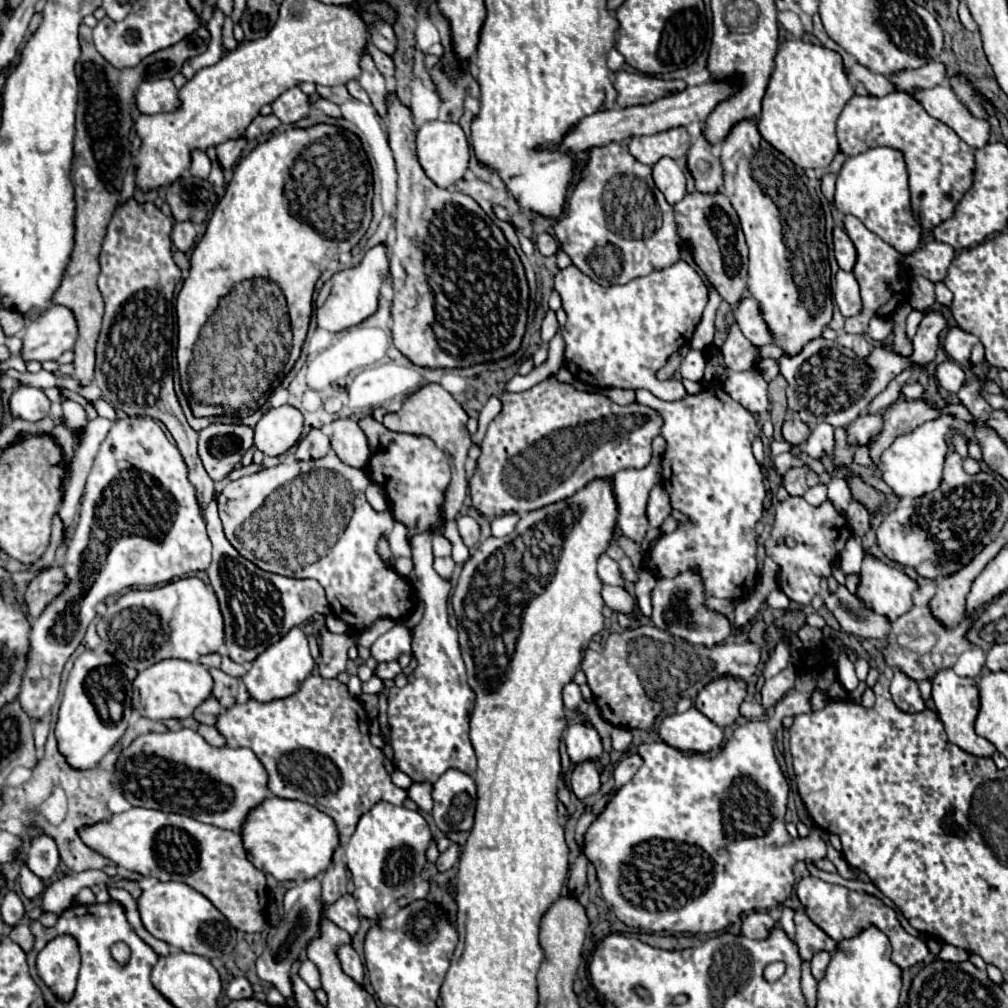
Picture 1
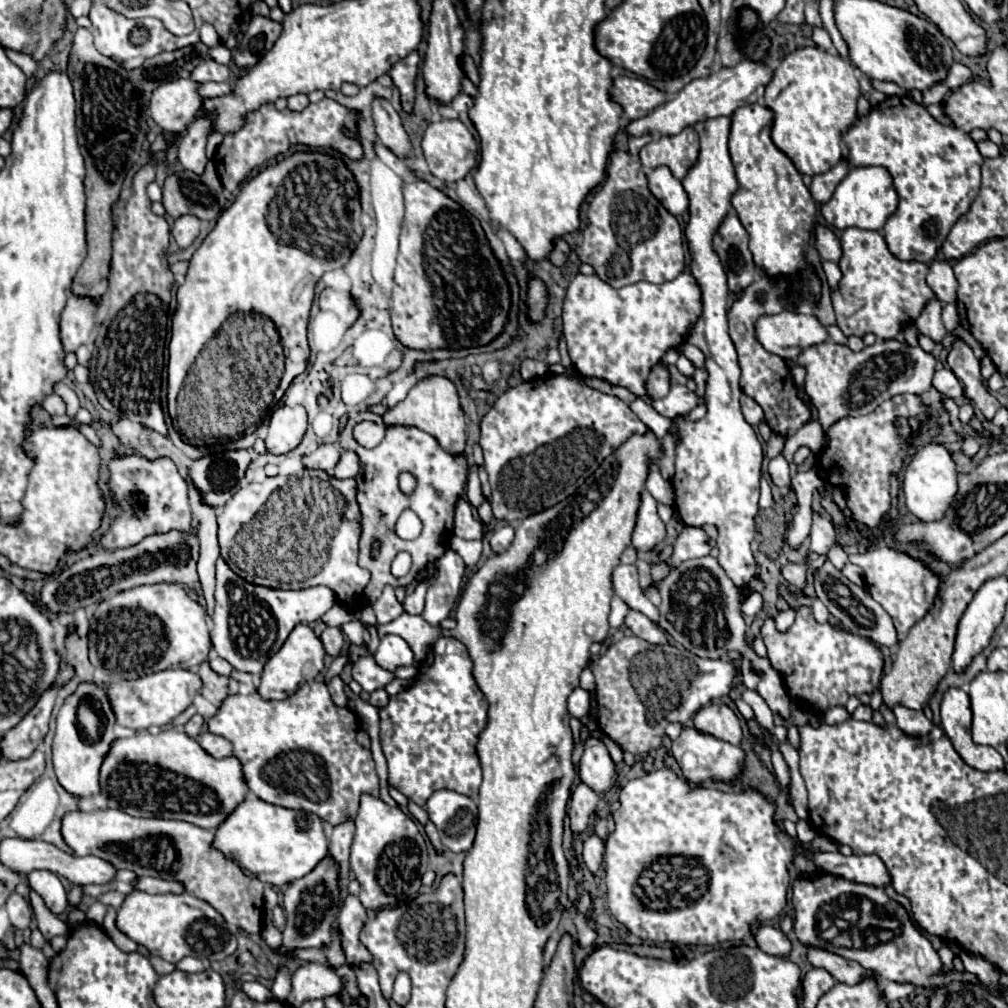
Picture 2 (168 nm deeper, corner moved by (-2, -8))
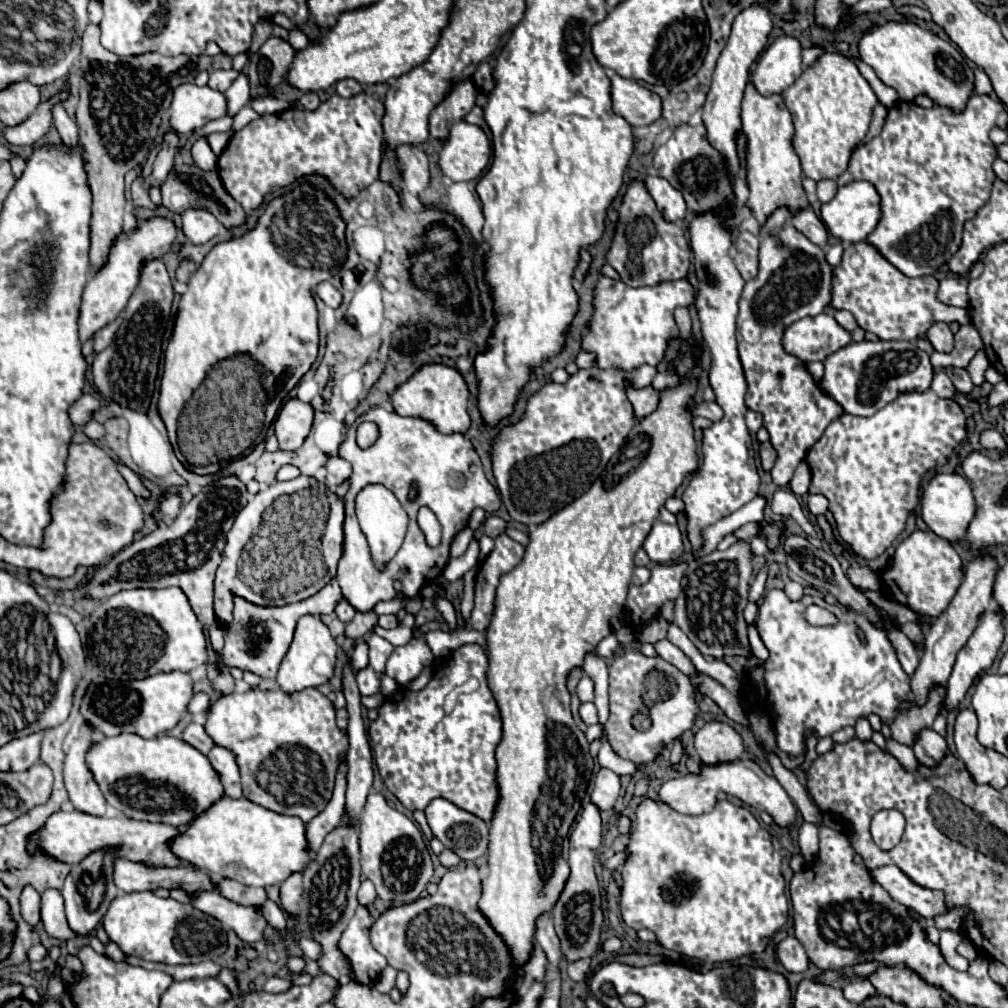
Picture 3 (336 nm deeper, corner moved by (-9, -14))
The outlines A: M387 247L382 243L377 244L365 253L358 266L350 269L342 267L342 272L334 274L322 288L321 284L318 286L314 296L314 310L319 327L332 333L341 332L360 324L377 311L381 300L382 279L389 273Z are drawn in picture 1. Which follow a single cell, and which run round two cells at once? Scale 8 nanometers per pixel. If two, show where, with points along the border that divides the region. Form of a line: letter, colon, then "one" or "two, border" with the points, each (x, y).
A: one

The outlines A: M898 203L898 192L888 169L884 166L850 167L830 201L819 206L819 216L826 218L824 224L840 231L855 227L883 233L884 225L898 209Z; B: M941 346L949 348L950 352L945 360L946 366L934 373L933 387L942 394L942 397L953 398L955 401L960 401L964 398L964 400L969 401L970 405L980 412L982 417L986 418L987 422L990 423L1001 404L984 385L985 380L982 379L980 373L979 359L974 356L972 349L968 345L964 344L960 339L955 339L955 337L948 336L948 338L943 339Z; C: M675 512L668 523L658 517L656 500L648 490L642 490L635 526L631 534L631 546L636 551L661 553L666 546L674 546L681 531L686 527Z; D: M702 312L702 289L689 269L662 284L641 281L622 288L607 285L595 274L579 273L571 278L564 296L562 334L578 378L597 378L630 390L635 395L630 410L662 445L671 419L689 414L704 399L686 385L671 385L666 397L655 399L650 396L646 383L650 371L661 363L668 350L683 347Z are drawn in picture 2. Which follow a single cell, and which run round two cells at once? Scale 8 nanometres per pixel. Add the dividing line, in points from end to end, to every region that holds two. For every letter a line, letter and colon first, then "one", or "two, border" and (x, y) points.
A: one
B: two, border (946, 366), (959, 379), (962, 385), (963, 397)
C: two, border (665, 523), (665, 536), (653, 549)
D: two, border (635, 397), (640, 397), (663, 416), (670, 419)

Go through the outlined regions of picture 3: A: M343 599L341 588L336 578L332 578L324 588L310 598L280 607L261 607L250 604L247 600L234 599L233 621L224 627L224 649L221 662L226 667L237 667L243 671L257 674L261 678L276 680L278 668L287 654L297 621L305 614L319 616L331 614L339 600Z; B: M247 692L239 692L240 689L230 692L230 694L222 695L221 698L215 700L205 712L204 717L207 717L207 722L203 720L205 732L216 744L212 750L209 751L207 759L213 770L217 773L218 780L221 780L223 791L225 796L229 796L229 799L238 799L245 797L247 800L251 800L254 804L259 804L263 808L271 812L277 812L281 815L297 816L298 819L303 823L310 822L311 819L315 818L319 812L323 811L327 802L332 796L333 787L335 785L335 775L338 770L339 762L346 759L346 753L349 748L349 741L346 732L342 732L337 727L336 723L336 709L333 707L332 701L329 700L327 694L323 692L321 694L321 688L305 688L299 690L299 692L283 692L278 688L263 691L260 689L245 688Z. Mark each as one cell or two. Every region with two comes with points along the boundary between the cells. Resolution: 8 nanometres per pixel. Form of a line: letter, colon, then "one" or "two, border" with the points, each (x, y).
A: one
B: two, border (216, 746), (226, 747), (234, 755), (238, 767), (242, 796)

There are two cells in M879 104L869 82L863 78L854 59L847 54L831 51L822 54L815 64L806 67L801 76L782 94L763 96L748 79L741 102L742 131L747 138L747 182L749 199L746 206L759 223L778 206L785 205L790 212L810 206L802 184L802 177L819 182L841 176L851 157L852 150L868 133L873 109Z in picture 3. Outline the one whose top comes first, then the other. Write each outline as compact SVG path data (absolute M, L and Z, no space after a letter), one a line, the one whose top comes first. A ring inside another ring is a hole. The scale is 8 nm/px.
M835 50L824 53L782 95L794 124L793 147L799 156L802 177L819 182L841 176L852 150L868 133L873 109L879 104L854 59Z
M748 79L741 102L742 131L747 138L747 182L749 199L746 206L759 223L778 206L785 205L790 212L810 206L802 184L799 156L793 147L794 124L785 106L782 94L763 96Z

